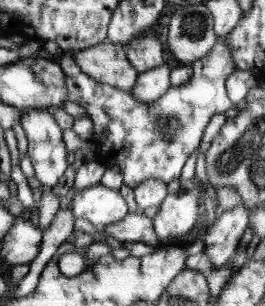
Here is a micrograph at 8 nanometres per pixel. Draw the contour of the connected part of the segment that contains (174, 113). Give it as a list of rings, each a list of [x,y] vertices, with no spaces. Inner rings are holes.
[[[220,40],[215,44],[209,55],[193,64],[193,74],[187,83],[181,87],[170,87],[161,98],[151,104],[143,104],[133,93],[124,89],[118,89],[110,84],[101,84],[88,73],[84,73],[75,62],[75,52],[59,52],[57,63],[62,66],[66,73],[66,83],[69,89],[69,99],[87,110],[88,116],[93,122],[93,134],[91,142],[97,146],[96,158],[107,167],[119,167],[123,175],[123,184],[132,187],[139,187],[144,180],[162,180],[167,185],[171,180],[180,178],[181,168],[189,154],[199,148],[199,142],[203,138],[203,130],[209,124],[209,116],[225,113],[233,110],[233,103],[227,98],[225,82],[233,71],[236,70],[234,56],[229,46]]]

